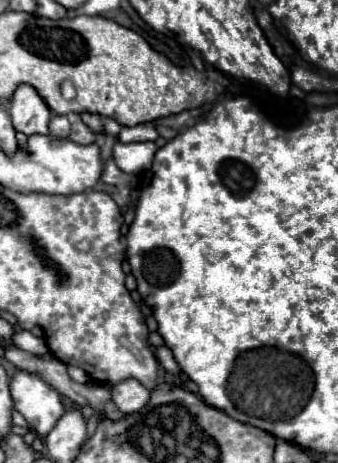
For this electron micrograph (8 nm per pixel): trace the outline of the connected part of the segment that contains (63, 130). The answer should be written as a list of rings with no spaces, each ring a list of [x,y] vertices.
[[[52,116],[50,118],[50,136],[54,138],[68,138],[70,134],[70,122],[66,116]]]

